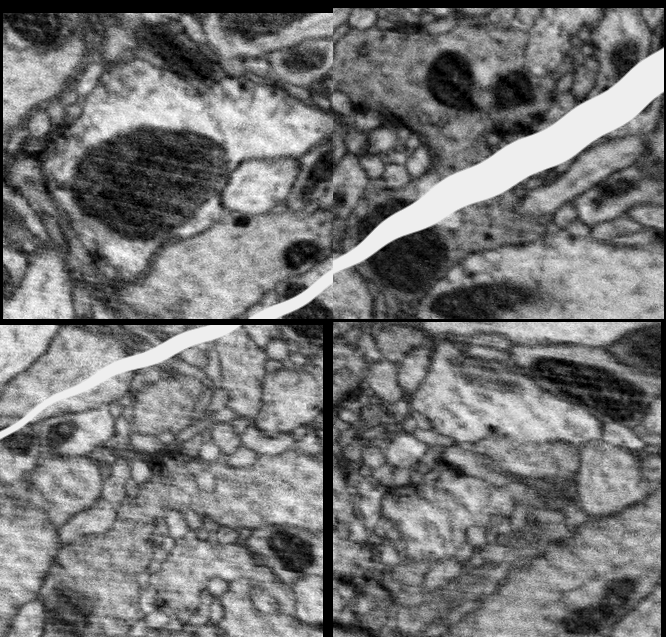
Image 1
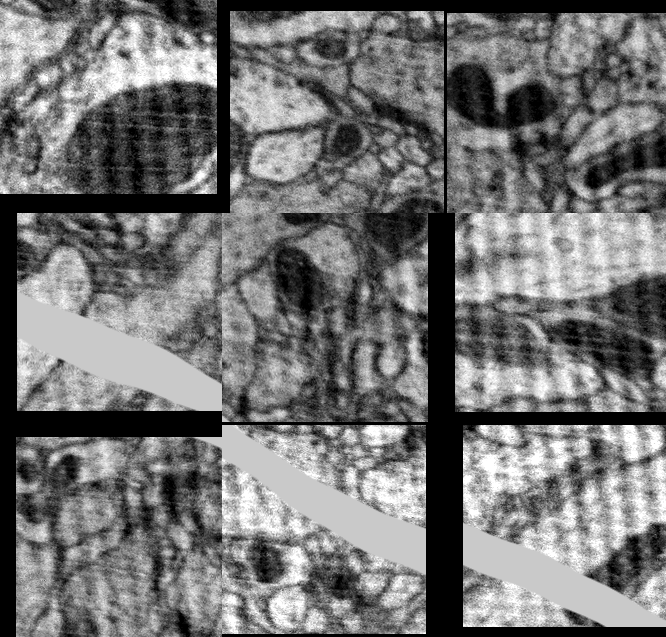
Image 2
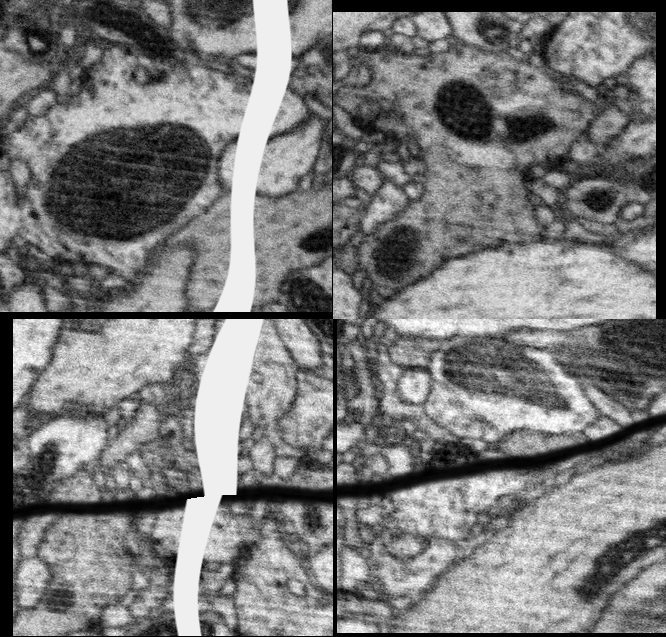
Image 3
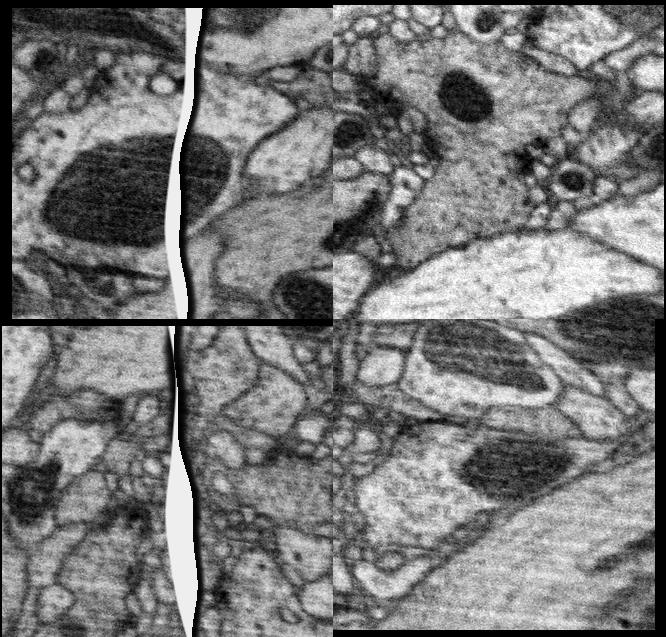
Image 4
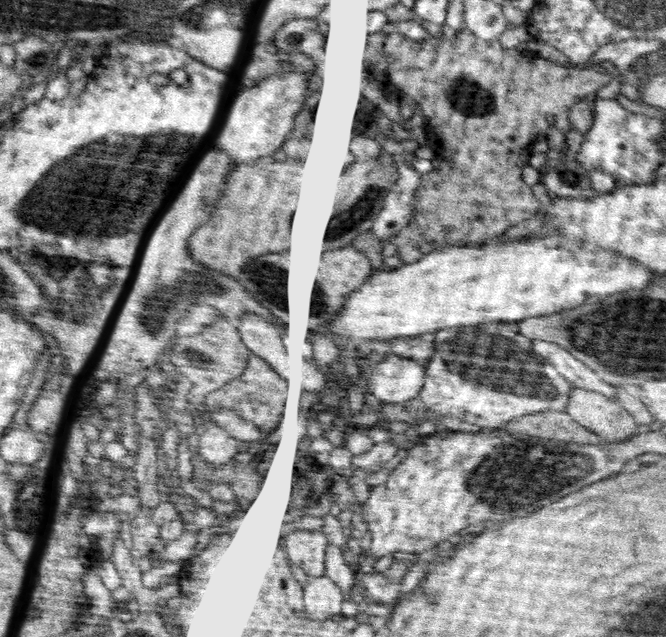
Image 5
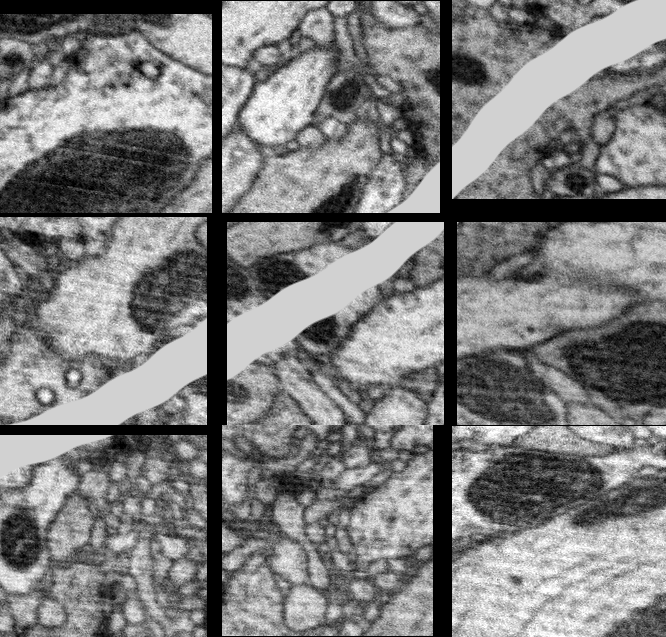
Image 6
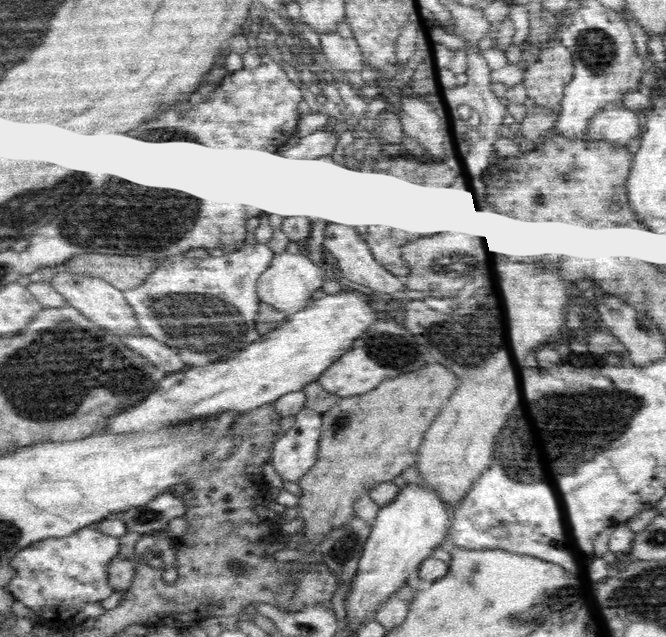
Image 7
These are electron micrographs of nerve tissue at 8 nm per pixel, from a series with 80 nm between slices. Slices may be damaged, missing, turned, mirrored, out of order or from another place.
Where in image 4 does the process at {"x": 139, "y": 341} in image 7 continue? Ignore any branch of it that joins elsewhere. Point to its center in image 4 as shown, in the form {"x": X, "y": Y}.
{"x": 573, "y": 373}

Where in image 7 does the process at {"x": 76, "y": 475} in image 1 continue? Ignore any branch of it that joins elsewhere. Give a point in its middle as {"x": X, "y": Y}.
{"x": 544, "y": 80}

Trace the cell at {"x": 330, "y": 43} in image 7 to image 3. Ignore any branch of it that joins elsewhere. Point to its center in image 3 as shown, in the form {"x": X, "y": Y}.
{"x": 319, "y": 523}

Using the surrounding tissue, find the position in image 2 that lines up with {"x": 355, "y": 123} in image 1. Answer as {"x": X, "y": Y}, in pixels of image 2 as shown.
{"x": 378, "y": 123}

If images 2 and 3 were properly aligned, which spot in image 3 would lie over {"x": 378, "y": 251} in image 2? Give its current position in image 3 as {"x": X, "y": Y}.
{"x": 381, "y": 295}

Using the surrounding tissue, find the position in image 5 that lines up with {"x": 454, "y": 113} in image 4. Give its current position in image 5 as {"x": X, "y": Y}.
{"x": 459, "y": 109}

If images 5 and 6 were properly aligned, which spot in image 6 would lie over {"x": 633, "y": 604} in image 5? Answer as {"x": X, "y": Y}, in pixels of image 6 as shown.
{"x": 647, "y": 614}

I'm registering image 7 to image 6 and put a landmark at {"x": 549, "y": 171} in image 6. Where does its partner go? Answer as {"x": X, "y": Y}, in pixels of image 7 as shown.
{"x": 167, "y": 521}

